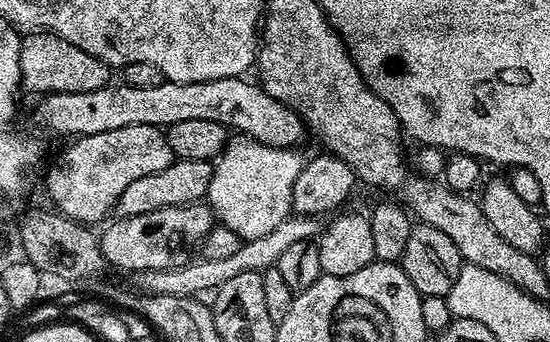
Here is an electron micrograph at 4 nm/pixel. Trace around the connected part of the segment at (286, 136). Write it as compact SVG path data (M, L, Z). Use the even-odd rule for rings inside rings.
M232 76L231 78L219 78L218 80L204 80L203 82L171 82L162 79L159 86L131 86L124 82L110 82L99 90L87 90L86 92L51 92L44 97L45 100L37 108L37 120L49 132L54 132L57 136L69 136L65 138L76 138L78 136L90 136L91 134L103 134L103 130L120 130L123 126L155 126L156 128L167 130L175 122L192 122L197 119L198 122L219 122L226 130L232 130L234 133L242 136L251 136L269 146L279 146L280 148L296 149L297 144L301 144L307 137L307 129L304 120L299 114L295 114L295 110L291 110L287 106L283 106L283 102L279 102L275 98L271 98L271 94L267 94L261 88L260 83L254 82L252 79Z

